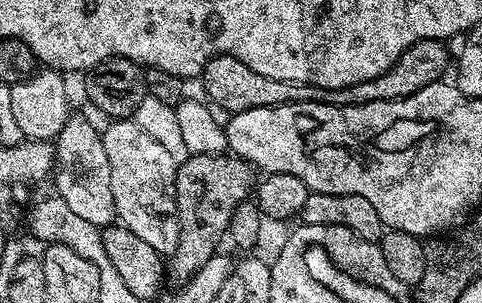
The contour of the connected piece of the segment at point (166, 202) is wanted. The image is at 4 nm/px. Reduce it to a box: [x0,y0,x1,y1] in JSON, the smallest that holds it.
[101,120,179,256]

